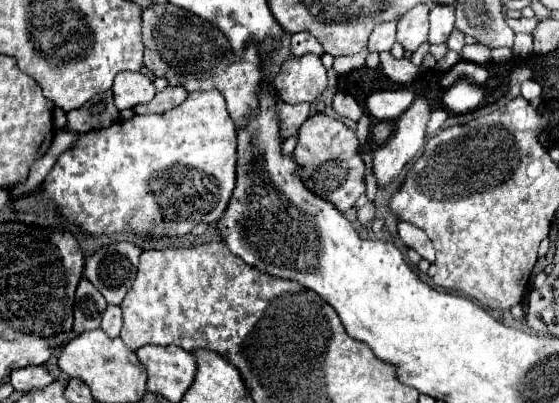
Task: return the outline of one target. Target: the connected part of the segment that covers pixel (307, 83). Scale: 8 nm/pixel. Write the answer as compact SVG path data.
M305 54L299 58L289 58L273 82L279 100L287 104L315 102L327 88L327 74L321 58L315 54Z

